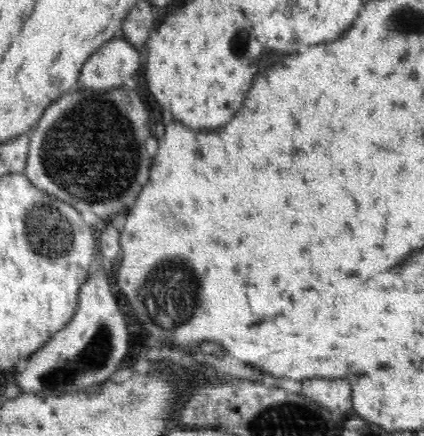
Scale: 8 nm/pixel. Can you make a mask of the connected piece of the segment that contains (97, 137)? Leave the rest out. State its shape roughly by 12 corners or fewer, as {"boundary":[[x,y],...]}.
{"boundary":[[75,88],[29,134],[24,174],[106,222],[149,179],[149,115]]}

